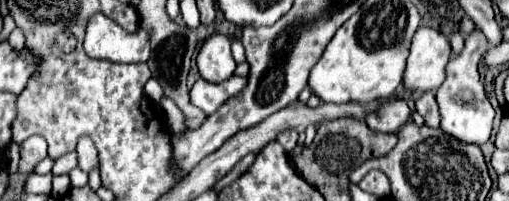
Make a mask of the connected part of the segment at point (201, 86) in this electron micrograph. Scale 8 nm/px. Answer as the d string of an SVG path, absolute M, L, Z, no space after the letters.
M233 75L227 83L207 83L205 79L197 79L191 89L191 103L205 111L207 115L215 113L227 99L239 95L247 87L247 79Z

